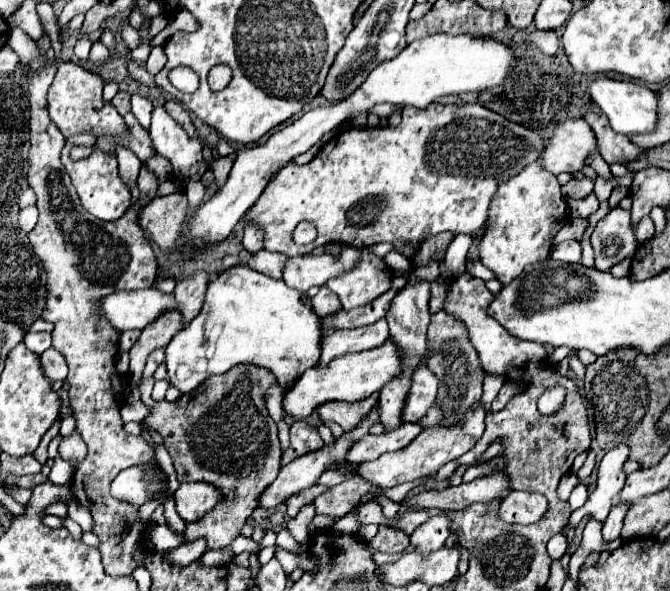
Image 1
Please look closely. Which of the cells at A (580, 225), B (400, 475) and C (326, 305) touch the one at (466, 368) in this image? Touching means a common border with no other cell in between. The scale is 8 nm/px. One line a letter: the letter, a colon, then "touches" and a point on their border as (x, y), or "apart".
A: apart
B: touches (456, 424)
C: apart

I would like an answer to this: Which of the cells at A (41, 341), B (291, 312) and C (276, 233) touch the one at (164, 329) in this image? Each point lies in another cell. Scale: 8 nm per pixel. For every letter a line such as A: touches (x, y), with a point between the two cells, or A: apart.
A: apart
B: touches (175, 334)
C: apart

